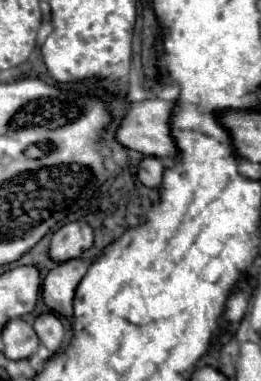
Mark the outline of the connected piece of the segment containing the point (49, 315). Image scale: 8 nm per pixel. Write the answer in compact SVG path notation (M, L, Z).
M45 312L35 320L35 332L49 352L59 352L65 342L65 328L53 312Z

